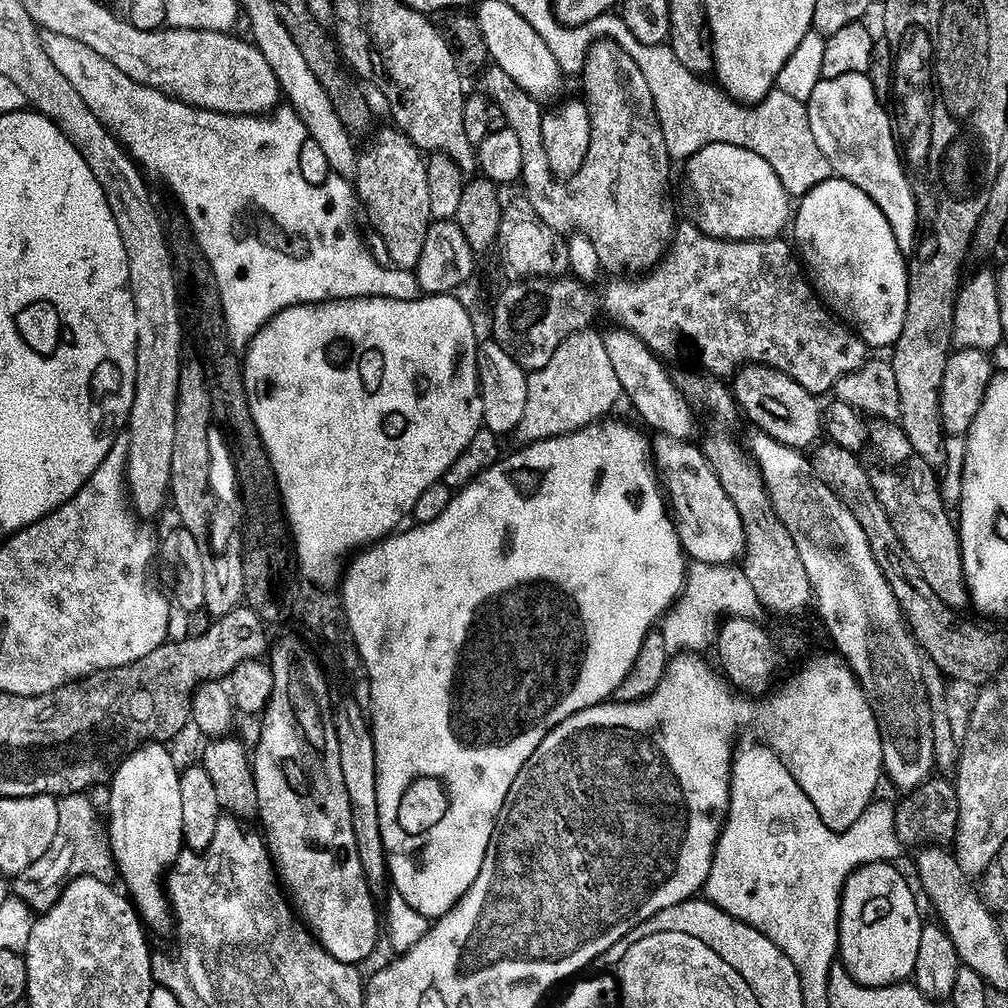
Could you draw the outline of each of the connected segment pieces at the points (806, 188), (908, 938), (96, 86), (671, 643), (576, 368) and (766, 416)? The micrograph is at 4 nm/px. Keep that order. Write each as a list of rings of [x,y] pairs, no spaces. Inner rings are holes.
[[[624,32],[616,43],[638,62],[642,74],[646,74],[646,82],[650,82],[650,92],[654,94],[656,113],[666,138],[666,150],[673,161],[687,162],[706,146],[738,146],[758,154],[758,158],[766,158],[792,198],[803,198],[820,183],[833,179],[832,164],[826,154],[818,150],[818,142],[814,142],[805,101],[773,90],[759,104],[745,106],[729,98],[715,83],[707,84],[707,79],[688,70],[675,57],[671,46],[646,46],[630,32]]]
[[[885,862],[883,864],[865,864],[857,872],[849,876],[844,883],[844,894],[840,897],[840,946],[838,949],[839,959],[842,961],[848,972],[854,977],[857,984],[862,988],[890,988],[903,985],[905,982],[913,979],[915,962],[918,960],[918,948],[921,945],[922,934],[925,927],[925,921],[920,921],[920,908],[916,905],[916,896],[912,893],[912,888],[907,884],[905,878],[900,874],[896,866]]]
[[[44,32],[42,39],[46,54],[50,54],[50,62],[54,62],[54,66],[58,66],[58,70],[62,70],[70,81],[70,86],[82,94],[82,102],[94,110],[94,114],[134,160],[149,173],[157,172],[180,199],[179,207],[192,224],[196,241],[202,246],[210,266],[214,266],[214,278],[218,278],[218,290],[222,290],[228,341],[233,349],[247,349],[253,337],[268,321],[288,308],[297,308],[299,304],[362,298],[386,298],[402,302],[421,299],[420,283],[415,271],[402,272],[391,266],[383,268],[368,253],[356,229],[354,188],[347,179],[333,179],[321,188],[278,184],[278,150],[284,150],[280,160],[284,158],[284,164],[290,168],[286,174],[292,174],[292,166],[299,165],[294,162],[300,162],[300,156],[290,152],[290,136],[280,136],[280,128],[272,126],[271,118],[203,112],[201,108],[192,108],[164,92],[134,82],[122,74],[114,62],[106,62],[102,54],[94,54],[90,46],[82,46],[82,42],[74,42],[74,38]],[[256,216],[272,216],[272,232],[256,232]]]
[[[691,563],[685,573],[684,589],[665,613],[660,626],[669,653],[703,653],[702,650],[708,649],[717,639],[716,630],[720,628],[718,614],[722,612],[729,617],[758,620],[764,614],[764,607],[741,565]]]
[[[594,328],[572,334],[558,348],[550,366],[531,373],[522,392],[520,421],[514,430],[517,445],[537,444],[550,438],[581,432],[593,422],[600,422],[622,400],[618,374],[606,354],[603,335]]]
[[[749,363],[741,367],[734,376],[736,388],[734,387],[734,399],[739,411],[744,412],[765,432],[768,440],[777,440],[787,448],[806,450],[812,444],[815,445],[821,439],[820,436],[820,404],[813,393],[805,390],[794,378],[790,378],[785,372],[779,372],[776,368],[769,368],[767,364]]]

